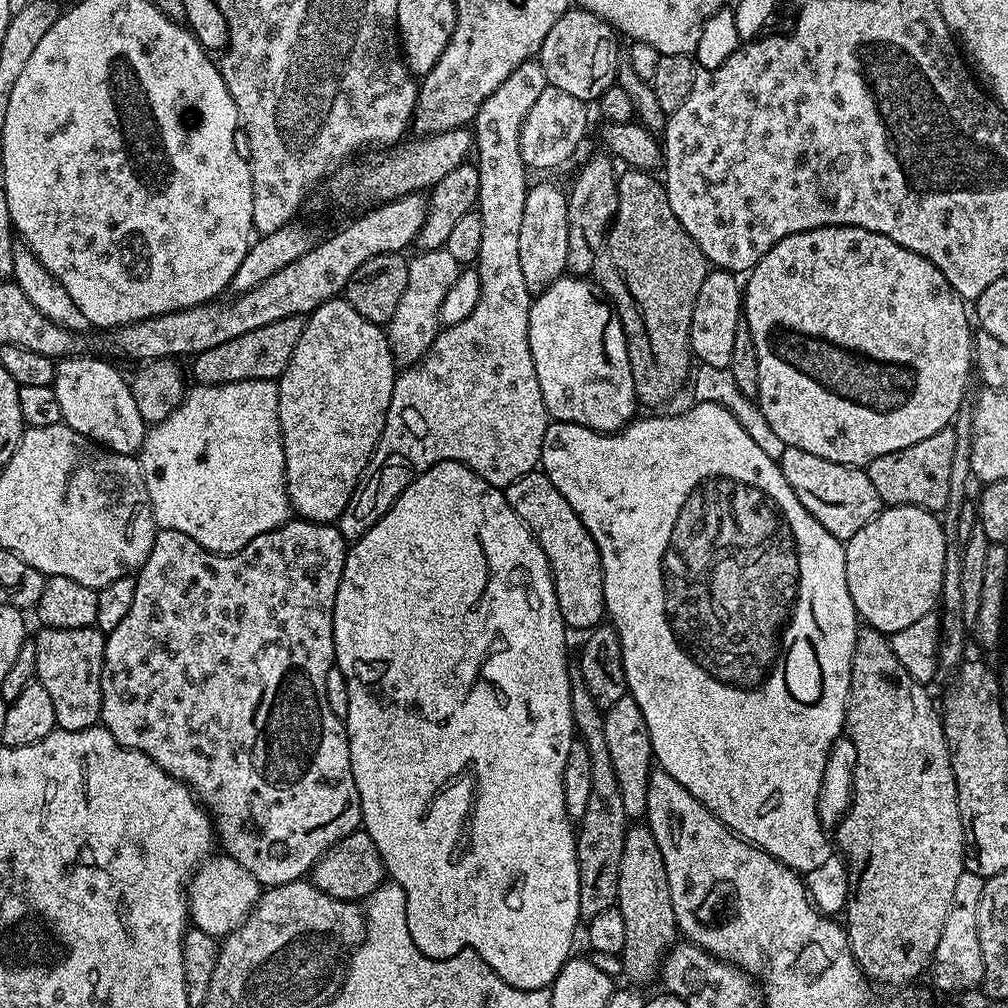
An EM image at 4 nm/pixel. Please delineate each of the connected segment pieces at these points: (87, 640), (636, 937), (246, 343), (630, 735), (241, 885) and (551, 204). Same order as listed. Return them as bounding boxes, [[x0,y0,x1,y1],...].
[[34,626,105,732],[616,823,678,985],[191,316,305,384],[604,695,654,822],[186,855,262,936],[518,184,568,292]]

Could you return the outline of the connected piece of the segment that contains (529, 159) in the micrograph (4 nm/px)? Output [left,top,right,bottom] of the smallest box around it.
[520,87,588,170]

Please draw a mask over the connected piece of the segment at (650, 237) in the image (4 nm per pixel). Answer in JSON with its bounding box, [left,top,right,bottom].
[591,170,710,405]

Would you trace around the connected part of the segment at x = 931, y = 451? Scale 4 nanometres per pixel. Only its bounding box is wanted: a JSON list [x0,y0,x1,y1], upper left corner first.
[866,426,955,514]

